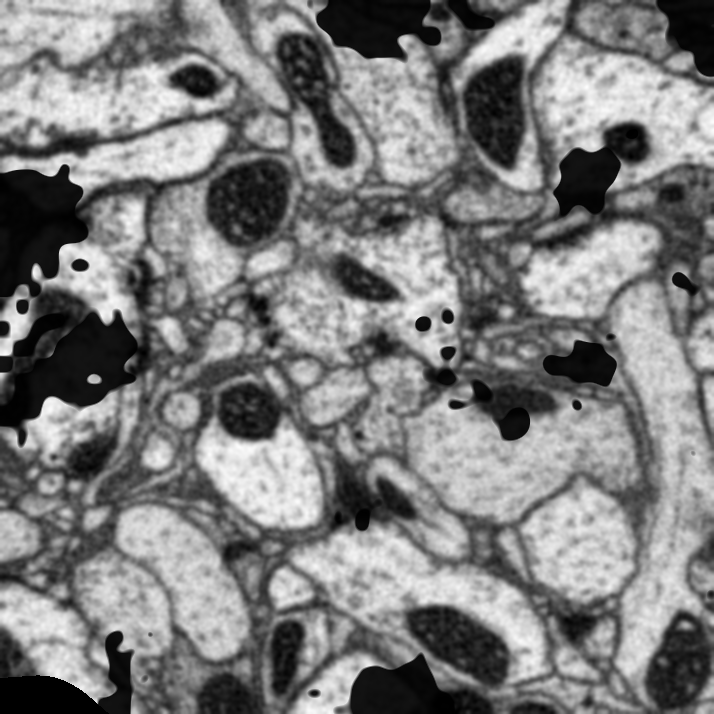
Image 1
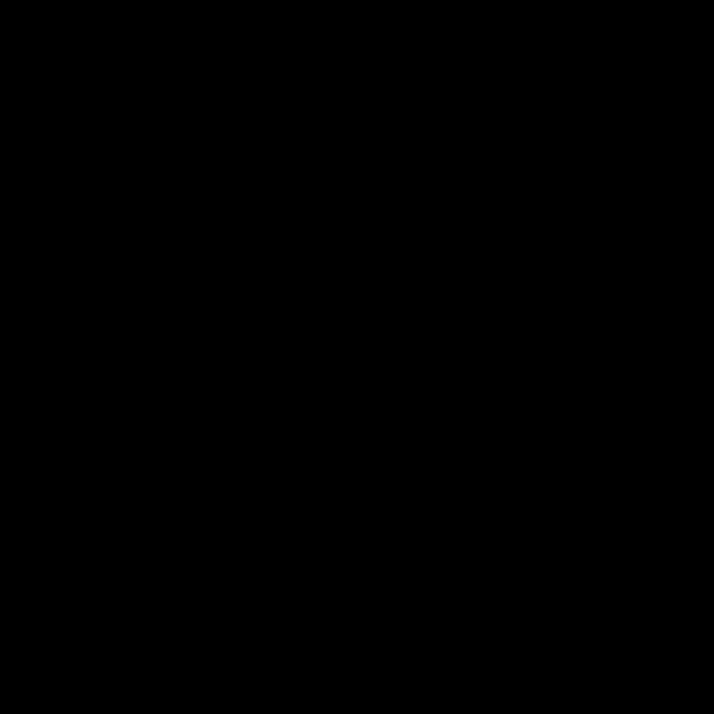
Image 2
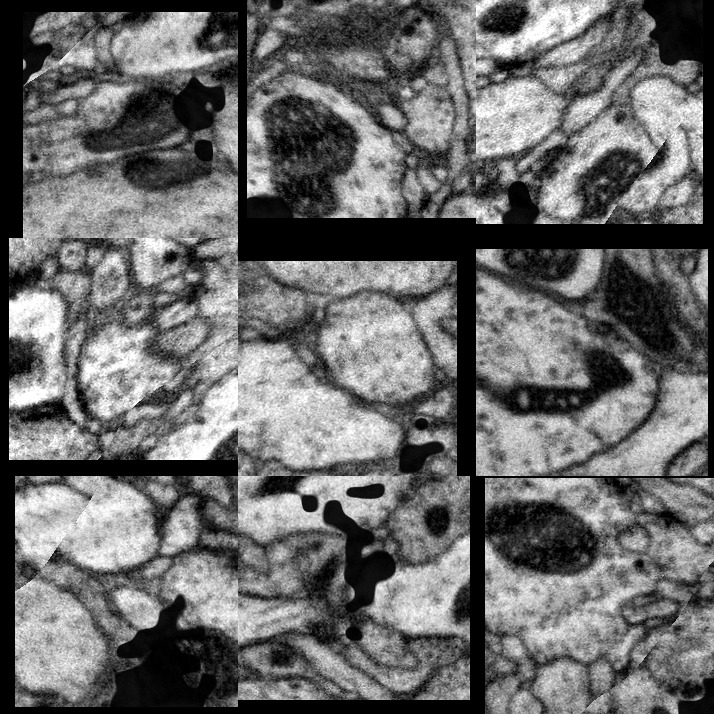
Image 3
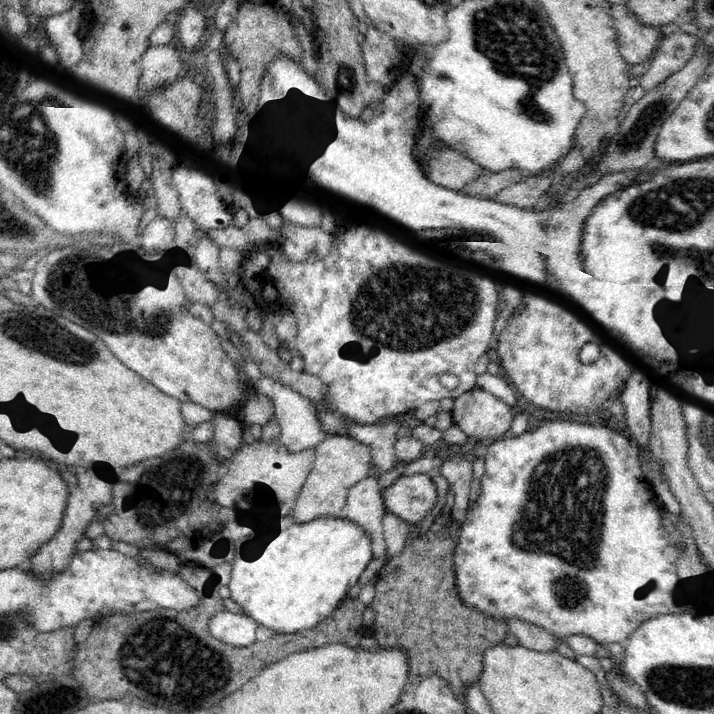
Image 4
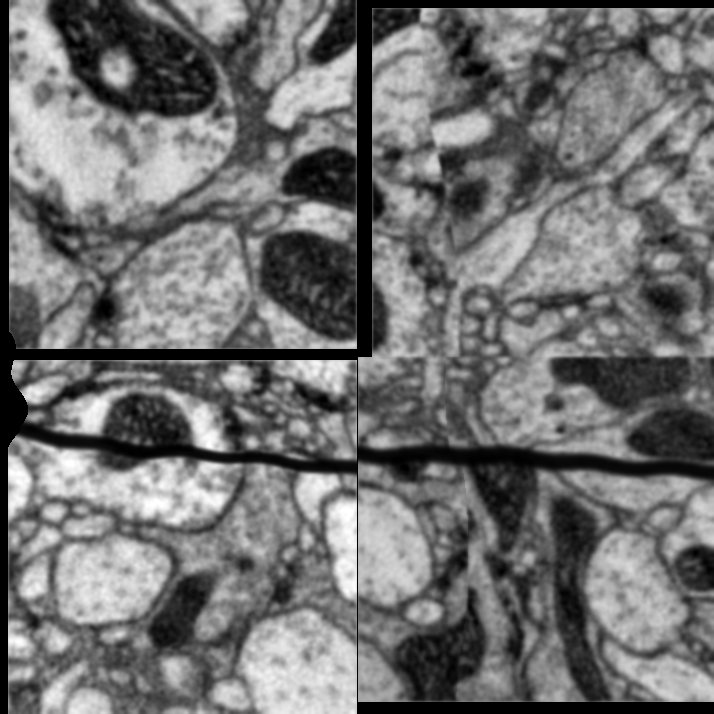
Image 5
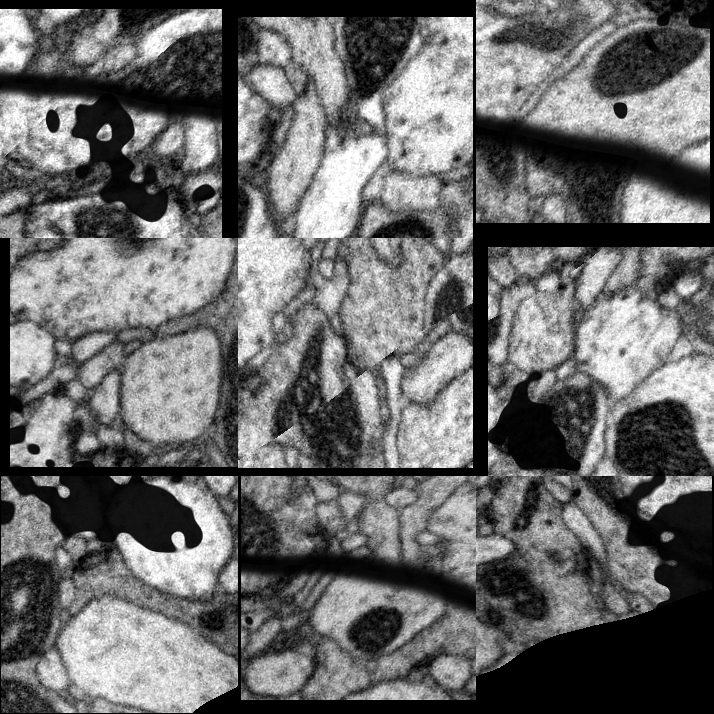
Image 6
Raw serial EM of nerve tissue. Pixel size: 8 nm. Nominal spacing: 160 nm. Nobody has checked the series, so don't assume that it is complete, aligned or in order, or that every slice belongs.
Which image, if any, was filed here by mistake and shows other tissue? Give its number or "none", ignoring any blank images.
none

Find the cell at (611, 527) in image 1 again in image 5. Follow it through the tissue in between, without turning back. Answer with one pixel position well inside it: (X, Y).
(626, 587)

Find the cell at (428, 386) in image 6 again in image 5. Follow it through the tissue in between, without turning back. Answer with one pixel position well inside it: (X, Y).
(641, 184)

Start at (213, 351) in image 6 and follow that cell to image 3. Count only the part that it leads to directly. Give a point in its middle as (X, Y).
(513, 116)

